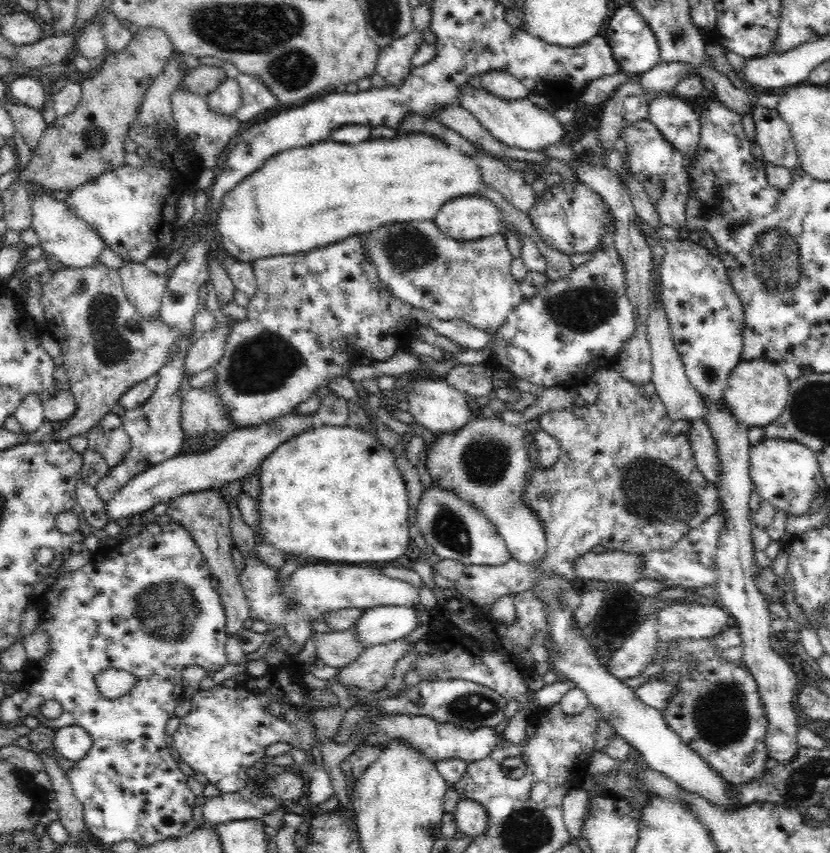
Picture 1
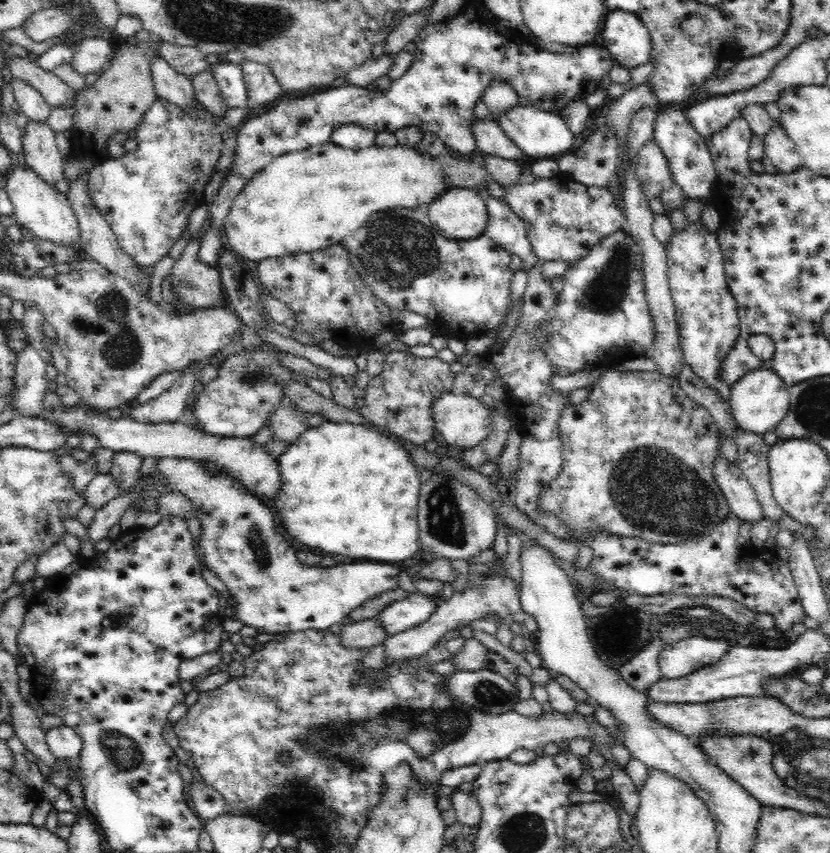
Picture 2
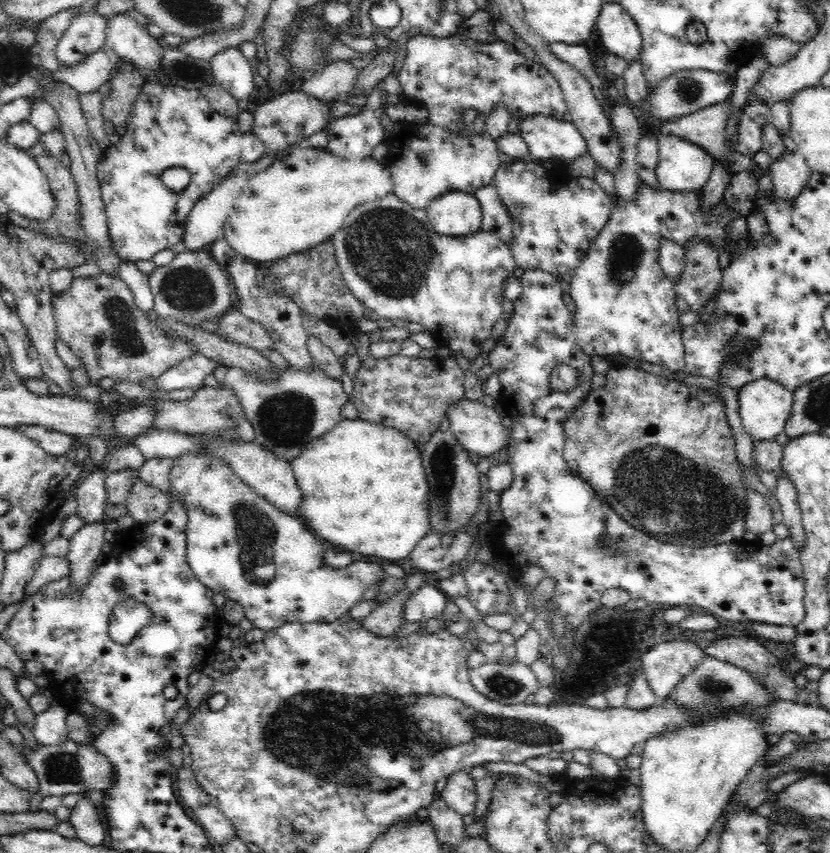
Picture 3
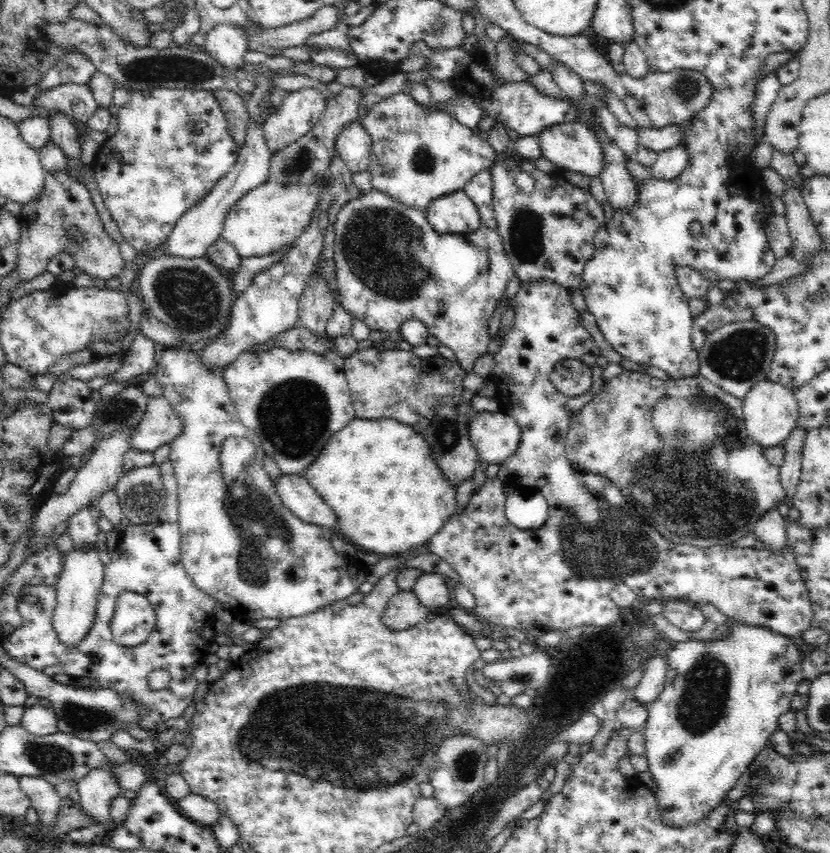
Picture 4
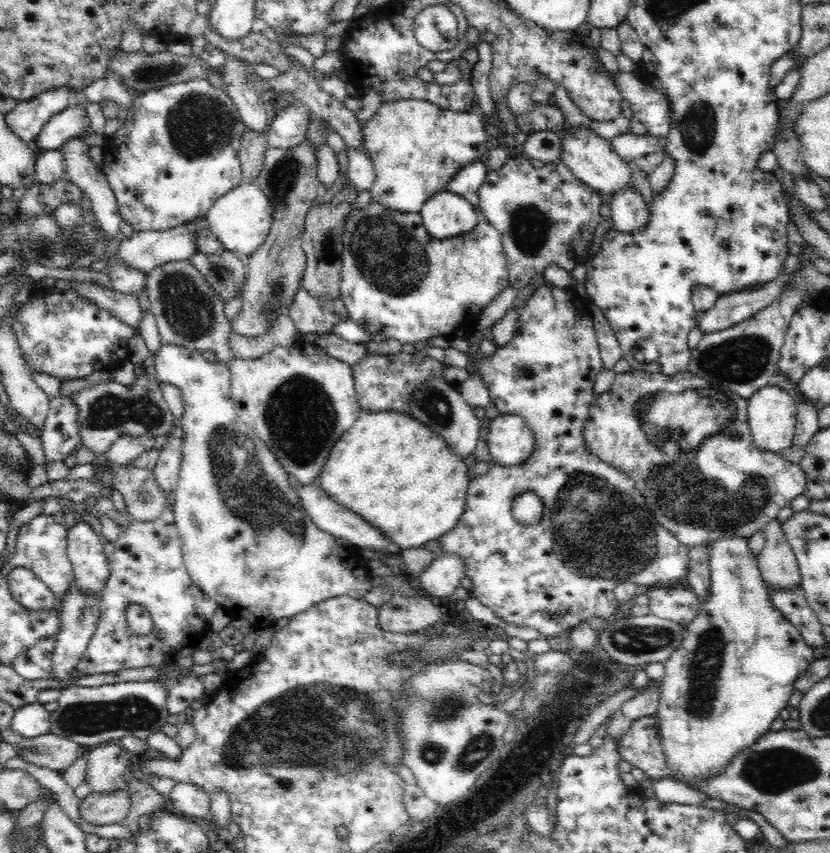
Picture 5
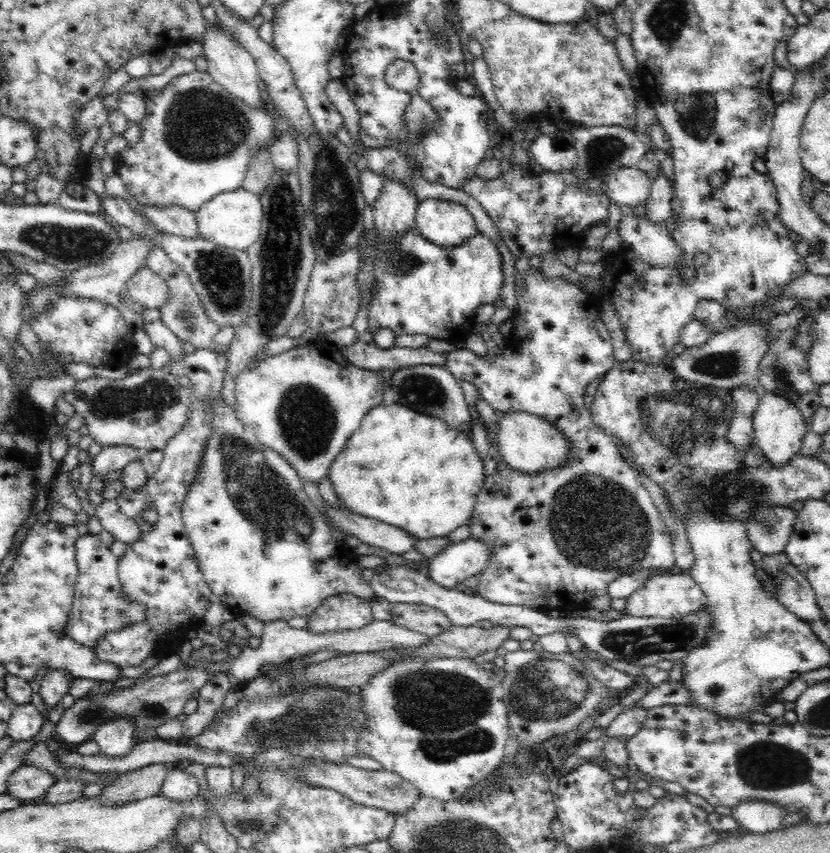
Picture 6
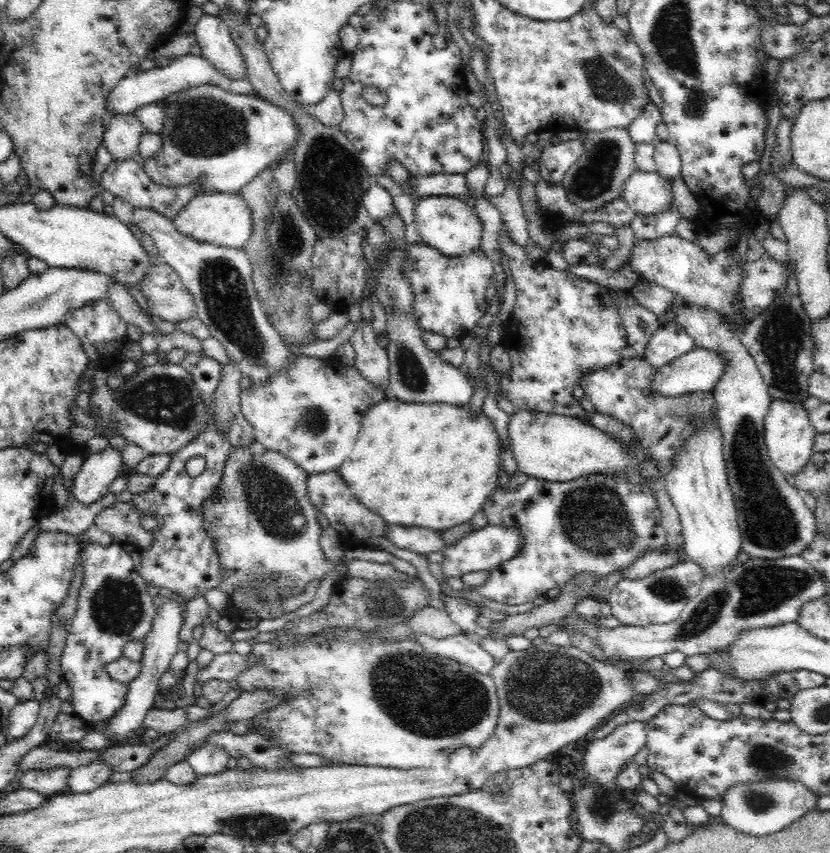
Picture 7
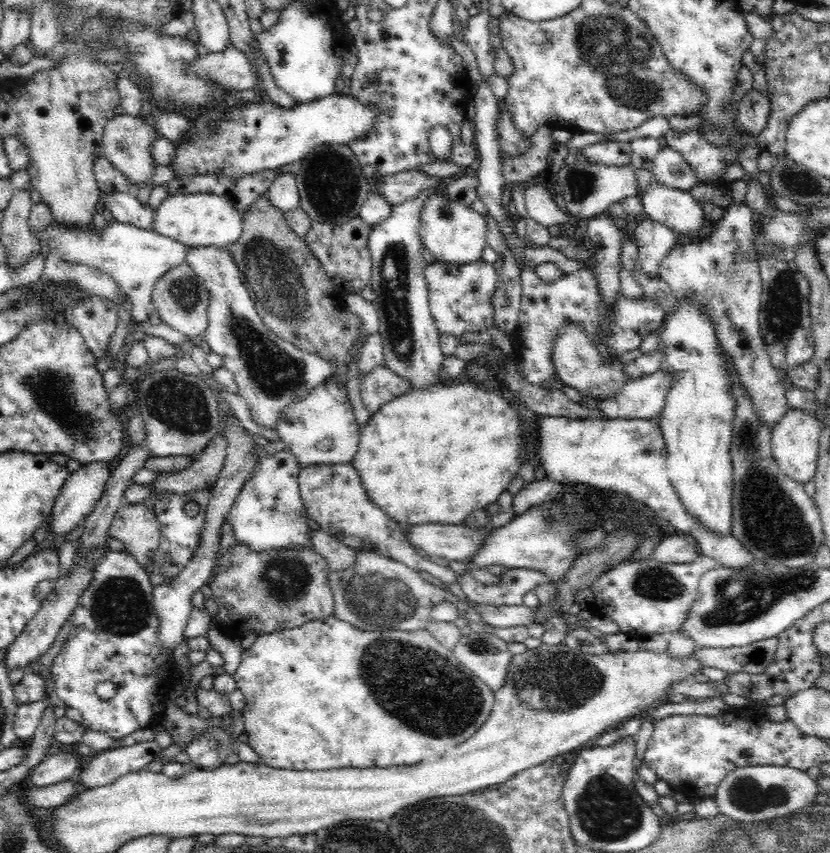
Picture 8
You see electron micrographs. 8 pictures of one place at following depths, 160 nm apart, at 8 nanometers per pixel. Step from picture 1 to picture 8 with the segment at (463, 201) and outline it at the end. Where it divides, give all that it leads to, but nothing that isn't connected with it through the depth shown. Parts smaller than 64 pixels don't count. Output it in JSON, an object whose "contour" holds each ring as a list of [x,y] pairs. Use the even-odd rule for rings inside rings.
{"contour":[[[434,194],[424,200],[420,210],[418,236],[424,246],[434,254],[436,261],[450,264],[472,263],[481,258],[486,242],[486,220],[484,216],[461,202],[448,200],[442,194]]]}

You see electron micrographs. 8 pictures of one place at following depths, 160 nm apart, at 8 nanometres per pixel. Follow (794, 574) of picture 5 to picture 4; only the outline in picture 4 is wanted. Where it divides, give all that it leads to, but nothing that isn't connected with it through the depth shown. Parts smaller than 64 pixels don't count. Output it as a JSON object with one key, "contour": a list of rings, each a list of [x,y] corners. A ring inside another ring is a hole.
{"contour":[[[777,507],[770,508],[760,516],[760,520],[754,524],[752,532],[758,540],[764,542],[765,548],[780,550],[787,542],[786,525],[784,517],[778,513]]]}

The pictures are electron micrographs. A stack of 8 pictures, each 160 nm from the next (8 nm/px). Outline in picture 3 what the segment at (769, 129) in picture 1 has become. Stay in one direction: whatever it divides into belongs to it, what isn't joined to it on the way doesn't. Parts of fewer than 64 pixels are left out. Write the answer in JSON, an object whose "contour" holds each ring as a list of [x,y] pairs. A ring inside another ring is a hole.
{"contour":[[[785,149],[768,168],[773,192],[785,202],[792,202],[800,194],[806,180],[810,178],[810,172],[804,157],[788,149]]]}

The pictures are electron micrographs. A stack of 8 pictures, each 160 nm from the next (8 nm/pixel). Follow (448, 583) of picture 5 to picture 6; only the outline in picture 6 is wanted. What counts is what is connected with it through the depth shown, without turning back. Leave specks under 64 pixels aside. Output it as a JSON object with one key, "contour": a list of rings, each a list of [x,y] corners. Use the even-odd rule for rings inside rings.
{"contour":[[[478,539],[448,545],[427,566],[429,580],[444,589],[456,589],[466,578],[478,575],[488,564],[490,549]]]}

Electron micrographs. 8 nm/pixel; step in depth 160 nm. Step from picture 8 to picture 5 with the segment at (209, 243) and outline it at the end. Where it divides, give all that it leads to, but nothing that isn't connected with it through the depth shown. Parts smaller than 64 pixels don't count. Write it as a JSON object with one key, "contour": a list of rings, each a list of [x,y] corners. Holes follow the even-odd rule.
{"contour":[[[242,182],[216,199],[205,218],[211,232],[217,236],[224,248],[236,253],[236,256],[244,261],[265,243],[273,223],[273,208],[264,191],[255,182]]]}

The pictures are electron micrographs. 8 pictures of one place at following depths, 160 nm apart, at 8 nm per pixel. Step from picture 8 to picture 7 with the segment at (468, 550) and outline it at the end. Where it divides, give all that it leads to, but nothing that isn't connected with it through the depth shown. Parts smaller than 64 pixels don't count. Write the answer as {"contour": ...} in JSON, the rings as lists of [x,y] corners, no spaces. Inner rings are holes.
{"contour":[[[387,525],[382,535],[394,546],[416,552],[416,554],[440,552],[447,548],[444,545],[444,540],[440,539],[439,532],[432,531],[432,529],[417,526]]]}

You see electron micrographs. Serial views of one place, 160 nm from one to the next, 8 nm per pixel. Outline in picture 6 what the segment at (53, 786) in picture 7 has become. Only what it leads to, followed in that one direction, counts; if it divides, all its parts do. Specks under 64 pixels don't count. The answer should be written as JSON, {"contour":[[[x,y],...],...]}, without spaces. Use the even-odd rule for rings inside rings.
{"contour":[[[20,765],[11,772],[5,793],[22,804],[36,803],[47,794],[56,779],[50,773],[30,765]]]}

